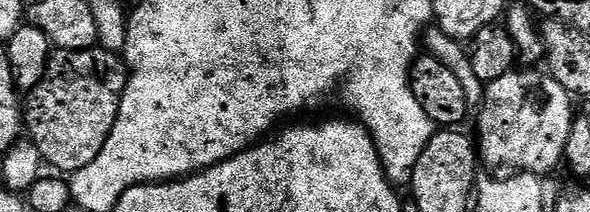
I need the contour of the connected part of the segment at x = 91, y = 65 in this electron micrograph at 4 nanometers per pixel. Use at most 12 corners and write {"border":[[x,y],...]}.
{"border":[[57,50],[26,99],[41,160],[102,153],[128,84],[117,52]]}

